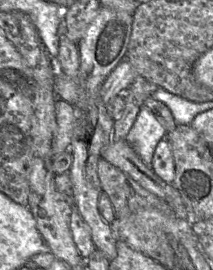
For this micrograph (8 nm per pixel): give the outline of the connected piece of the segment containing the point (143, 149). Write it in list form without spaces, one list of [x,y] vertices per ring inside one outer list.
[[[142,106],[126,136],[126,141],[143,163],[152,167],[155,148],[161,139],[165,139],[166,133],[154,113],[148,107]]]

